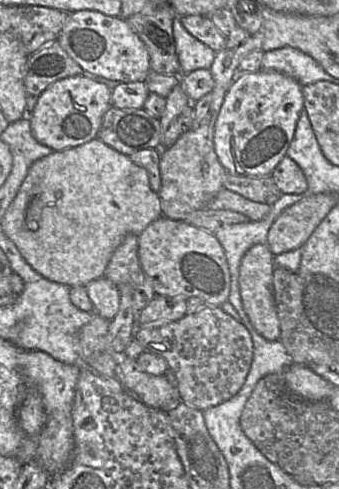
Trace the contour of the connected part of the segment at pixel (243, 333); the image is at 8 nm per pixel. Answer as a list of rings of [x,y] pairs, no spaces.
[[[205,305],[197,312],[185,314],[172,322],[144,323],[134,333],[133,339],[141,344],[144,352],[161,356],[166,361],[168,369],[173,372],[181,401],[201,411],[217,406],[239,392],[245,383],[253,358],[253,342],[249,330],[219,306]]]

